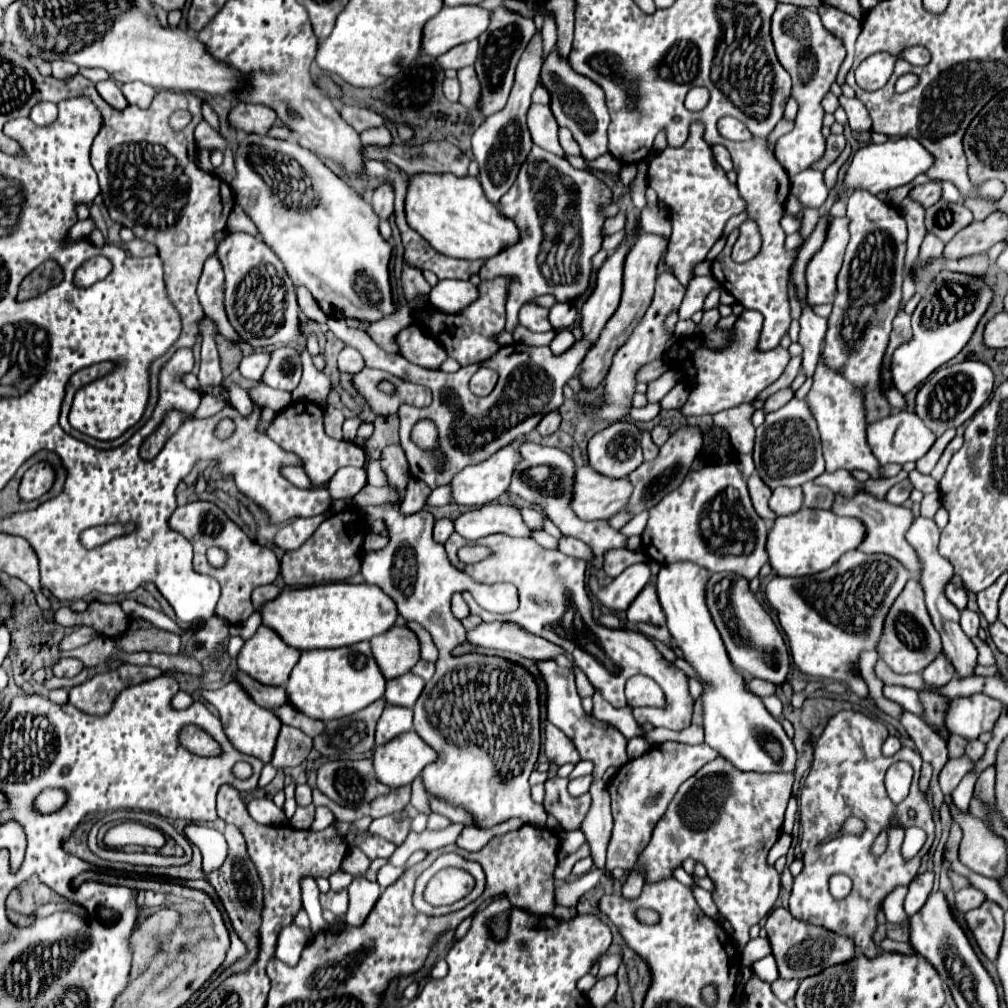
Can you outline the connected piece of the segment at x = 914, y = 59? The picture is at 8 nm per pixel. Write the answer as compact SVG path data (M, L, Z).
M914 46L914 50L907 48L898 56L898 58L907 60L913 66L924 66L930 62L931 56L926 48Z

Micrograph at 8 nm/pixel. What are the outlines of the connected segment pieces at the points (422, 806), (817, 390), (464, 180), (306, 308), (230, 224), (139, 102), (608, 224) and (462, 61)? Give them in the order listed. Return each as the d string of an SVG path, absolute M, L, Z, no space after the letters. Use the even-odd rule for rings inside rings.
M417 777L417 779L413 781L411 805L413 805L419 813L431 813L431 809L429 809L429 795L427 795L427 791L425 791L425 785L423 785L421 777Z
M821 359L817 365L817 371L813 375L813 387L807 395L807 403L813 411L813 417L817 419L817 425L819 425L823 455L827 461L827 471L863 469L871 475L871 479L881 479L881 475L877 475L881 465L877 463L875 455L869 451L869 447L867 447L869 443L865 439L867 421L865 421L863 395L865 395L863 387L847 383L843 379L843 375L825 367L825 361Z
M411 175L407 181L405 215L409 227L435 247L435 251L455 259L489 259L519 237L513 221L499 215L497 205L485 199L479 179L469 175Z
M303 286L296 290L296 296L301 313L309 319L315 320L319 323L326 323L327 316L321 311L318 305L315 305L313 297L309 290Z
M239 205L233 207L233 211L231 211L231 215L229 215L229 221L227 221L227 229L229 229L231 233L241 231L241 233L257 235L257 227L253 225L253 221L245 215L245 211L243 211Z
M133 81L133 83L125 83L121 87L125 99L131 103L131 105L137 105L137 107L149 107L151 101L153 101L153 95L155 95L155 89L141 83L141 81Z
M617 213L615 217L611 217L611 219L607 219L605 221L605 229L603 229L603 235L613 235L613 233L617 233L617 231L621 231L625 227L625 213Z
M469 41L469 43L461 43L453 49L449 49L445 55L437 57L437 63L441 63L443 69L461 69L467 65L473 65L477 59L477 41Z

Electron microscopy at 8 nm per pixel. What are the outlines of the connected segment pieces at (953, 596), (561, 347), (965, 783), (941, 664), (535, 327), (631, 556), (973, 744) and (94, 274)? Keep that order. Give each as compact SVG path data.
M949 583L947 589L945 589L945 593L947 593L949 601L951 601L959 611L963 611L963 609L967 607L967 591L965 591L963 587L957 587L957 585Z
M567 329L567 331L555 331L555 337L553 337L553 341L549 343L549 347L551 347L551 351L555 353L555 355L561 355L561 353L565 353L571 345L575 343L575 337L573 337L573 333Z
M965 775L961 779L961 783L953 789L951 797L953 797L953 803L959 805L959 811L967 811L971 795L973 795L973 787L975 787L975 779L971 779L969 775Z
M943 653L933 663L929 663L923 671L923 679L935 687L943 687L953 679L953 675L955 675L955 669L949 665L949 659Z
M525 303L519 311L519 323L531 331L551 331L553 327L551 327L547 315L549 315L549 309Z
M609 549L603 555L603 569L605 573L615 579L625 567L633 565L633 563L647 563L645 553L643 551L629 551L629 549Z
M969 741L969 743L967 743L965 755L967 755L969 759L979 761L979 757L983 757L983 753L985 753L985 743L981 743L981 741Z
M91 257L75 271L75 285L79 287L89 287L101 279L105 279L105 257Z

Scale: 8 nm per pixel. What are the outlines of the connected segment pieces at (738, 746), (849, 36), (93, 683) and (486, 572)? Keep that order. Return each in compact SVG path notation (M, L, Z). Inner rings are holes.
M671 563L669 567L661 567L659 575L657 575L657 595L661 601L661 607L665 611L667 617L667 627L671 637L675 639L677 647L683 651L683 657L689 661L689 665L701 675L701 679L705 681L703 685L703 727L705 727L705 743L709 747L713 747L721 757L725 757L729 763L733 763L735 767L739 767L741 771L755 771L755 773L791 773L795 771L795 761L797 761L797 753L793 747L793 741L787 737L787 733L783 731L781 723L765 709L763 701L749 693L745 687L743 677L733 669L725 645L719 637L719 631L709 615L709 607L705 603L705 587L709 581L711 573L705 571L705 567L697 565L697 563Z
M825 3L819 7L819 15L821 15L821 21L823 21L825 29L831 35L835 35L837 39L841 39L845 49L847 49L847 56L841 65L836 80L841 86L845 83L846 75L854 61L855 41L857 41L857 35L861 33L861 23L855 17L851 17L851 15L839 11L839 9L827 7Z
M121 665L117 671L105 671L95 679L89 679L69 691L69 703L87 715L107 715L113 707L115 697L129 685L159 677L163 671L157 667Z
M453 533L447 543L445 551L449 555L451 565L455 565L459 571L467 573L477 583L513 583L519 589L521 605L517 611L507 615L497 615L481 609L471 593L463 593L463 599L471 607L473 615L479 615L483 621L511 621L521 625L523 629L555 643L565 653L573 655L573 663L587 675L591 685L601 691L601 695L613 705L613 707L625 707L625 681L633 677L633 673L643 673L651 677L667 695L667 707L635 707L633 715L637 723L645 725L651 723L655 727L675 729L681 731L691 725L691 709L693 701L689 695L689 677L677 669L673 663L669 663L655 647L655 643L639 633L637 629L625 627L625 629L607 629L599 625L593 619L593 603L589 599L587 587L585 587L585 561L563 555L561 551L547 551L541 545L537 545L533 539L519 539L509 535L489 535L479 541L467 541L461 535ZM465 545L487 545L491 547L491 557L467 565L459 561L457 551Z

